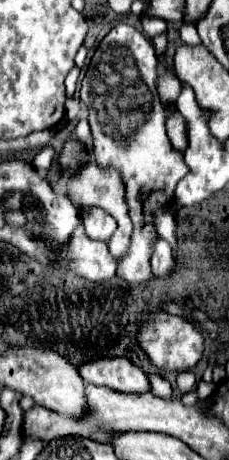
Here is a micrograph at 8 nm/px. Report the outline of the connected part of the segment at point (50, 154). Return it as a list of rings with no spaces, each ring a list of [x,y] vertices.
[[[47,146],[36,155],[32,164],[36,169],[41,167],[41,169],[48,170],[51,167],[53,159],[55,159],[55,151],[53,147]]]

